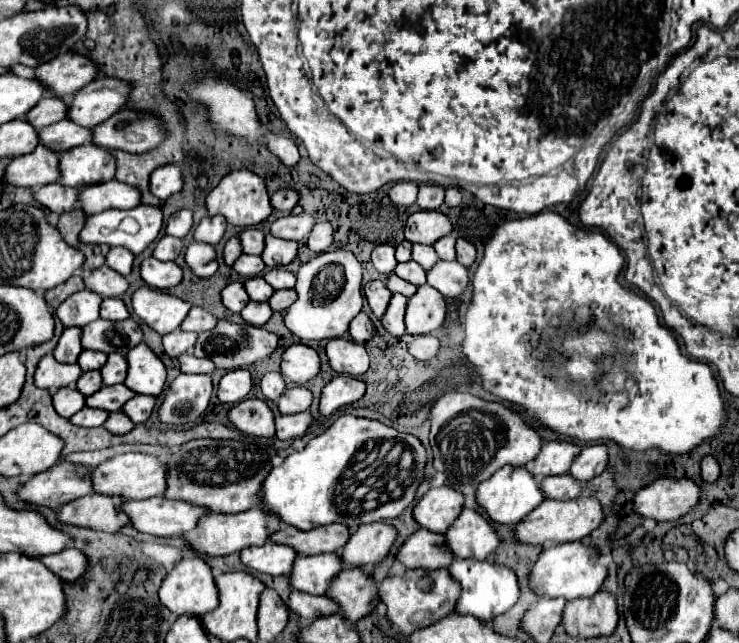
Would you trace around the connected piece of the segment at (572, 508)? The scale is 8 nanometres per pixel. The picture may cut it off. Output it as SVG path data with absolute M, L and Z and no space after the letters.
M572 499L572 501L542 501L532 513L528 513L522 521L514 525L514 537L522 545L544 545L546 541L552 543L572 543L582 541L592 529L596 529L602 523L602 507L598 501L588 499Z

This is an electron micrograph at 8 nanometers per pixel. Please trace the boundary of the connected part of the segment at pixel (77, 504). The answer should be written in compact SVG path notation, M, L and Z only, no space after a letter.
M90 493L60 507L58 521L76 527L88 527L94 531L116 533L128 525L128 517L120 513L120 501L120 497L104 497L98 493Z

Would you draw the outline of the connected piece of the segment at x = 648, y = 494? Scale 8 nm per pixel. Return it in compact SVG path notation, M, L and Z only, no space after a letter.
M656 479L654 483L642 487L632 503L634 511L642 519L654 521L676 521L686 515L700 499L700 489L690 479Z

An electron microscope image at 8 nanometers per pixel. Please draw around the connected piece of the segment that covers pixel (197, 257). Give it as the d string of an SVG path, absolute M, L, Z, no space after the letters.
M196 241L190 243L184 259L186 259L186 265L192 269L192 273L198 279L208 279L218 269L216 253L214 253L214 247L210 247L210 245L198 245Z

